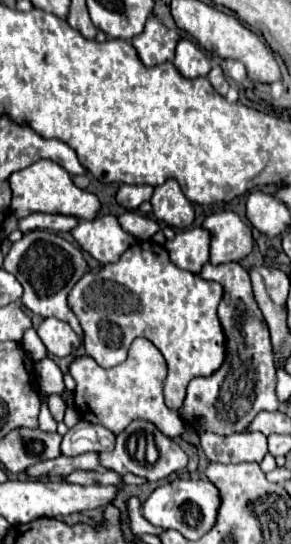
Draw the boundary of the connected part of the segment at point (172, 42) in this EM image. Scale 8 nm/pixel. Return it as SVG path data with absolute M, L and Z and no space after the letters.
M150 17L144 25L144 31L132 39L134 49L146 67L156 67L160 63L172 61L176 43L178 39L174 33L170 33L168 27L156 17Z

